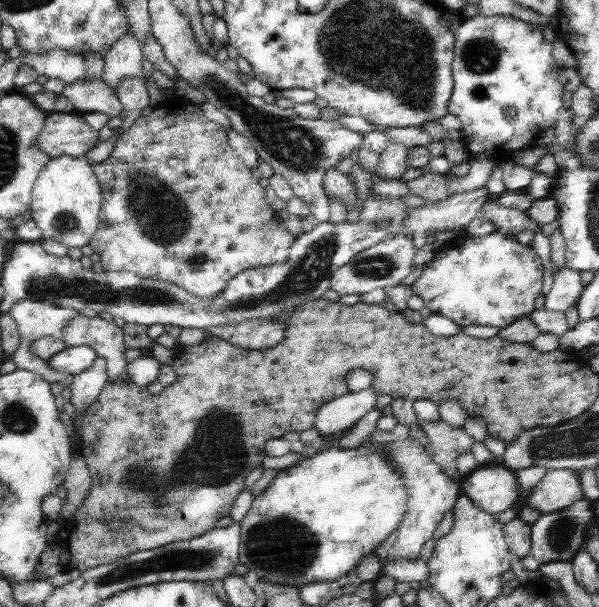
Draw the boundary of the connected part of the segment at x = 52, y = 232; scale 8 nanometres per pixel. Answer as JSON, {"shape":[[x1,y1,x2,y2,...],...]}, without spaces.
{"shape":[[59,156,39,172,32,188,32,220,42,231,42,240,55,240,67,248,81,248,91,243,99,225,102,188,94,174,93,163,86,156]]}

